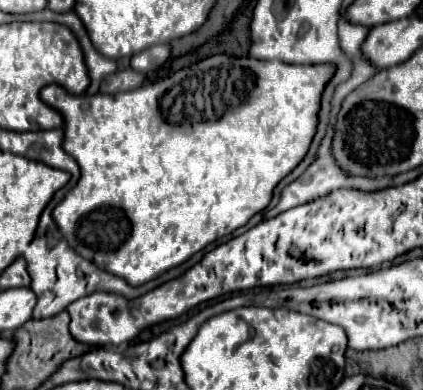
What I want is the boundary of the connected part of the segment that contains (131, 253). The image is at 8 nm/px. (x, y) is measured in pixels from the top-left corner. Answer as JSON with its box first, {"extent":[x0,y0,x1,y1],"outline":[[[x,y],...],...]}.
{"extent":[39,55,333,287],"outline":[[[213,55],[157,83],[149,83],[139,89],[123,91],[115,95],[99,95],[99,93],[97,95],[71,95],[59,85],[43,87],[39,93],[41,99],[49,103],[55,111],[59,111],[63,117],[63,131],[65,131],[63,149],[67,149],[67,153],[77,161],[81,169],[81,181],[77,181],[77,185],[67,193],[67,197],[53,209],[53,221],[57,229],[61,231],[65,241],[71,243],[69,247],[75,253],[79,253],[81,257],[87,257],[99,269],[125,279],[133,287],[139,287],[159,277],[161,273],[169,271],[171,267],[185,263],[191,255],[195,255],[209,243],[225,235],[231,235],[235,229],[243,227],[255,213],[267,207],[275,185],[297,167],[297,163],[305,157],[309,149],[309,143],[317,127],[321,91],[325,83],[331,79],[331,75],[333,75],[333,69],[329,65],[287,65],[279,61],[257,61],[257,59],[247,59],[247,57],[237,59],[237,65],[235,65],[235,59],[231,59],[229,55]]]}

